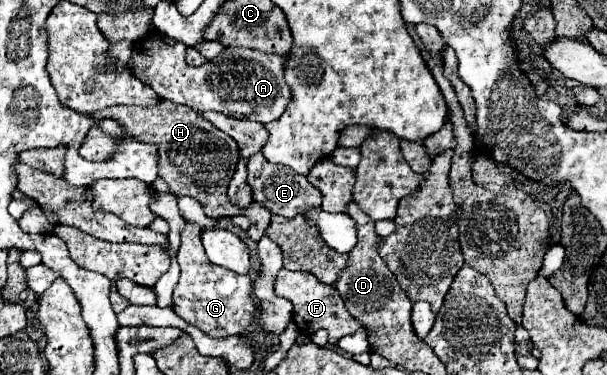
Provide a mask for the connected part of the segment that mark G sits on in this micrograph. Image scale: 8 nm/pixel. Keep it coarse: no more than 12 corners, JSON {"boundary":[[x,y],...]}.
{"boundary":[[186,225],[172,309],[208,337],[252,337],[252,281]]}

